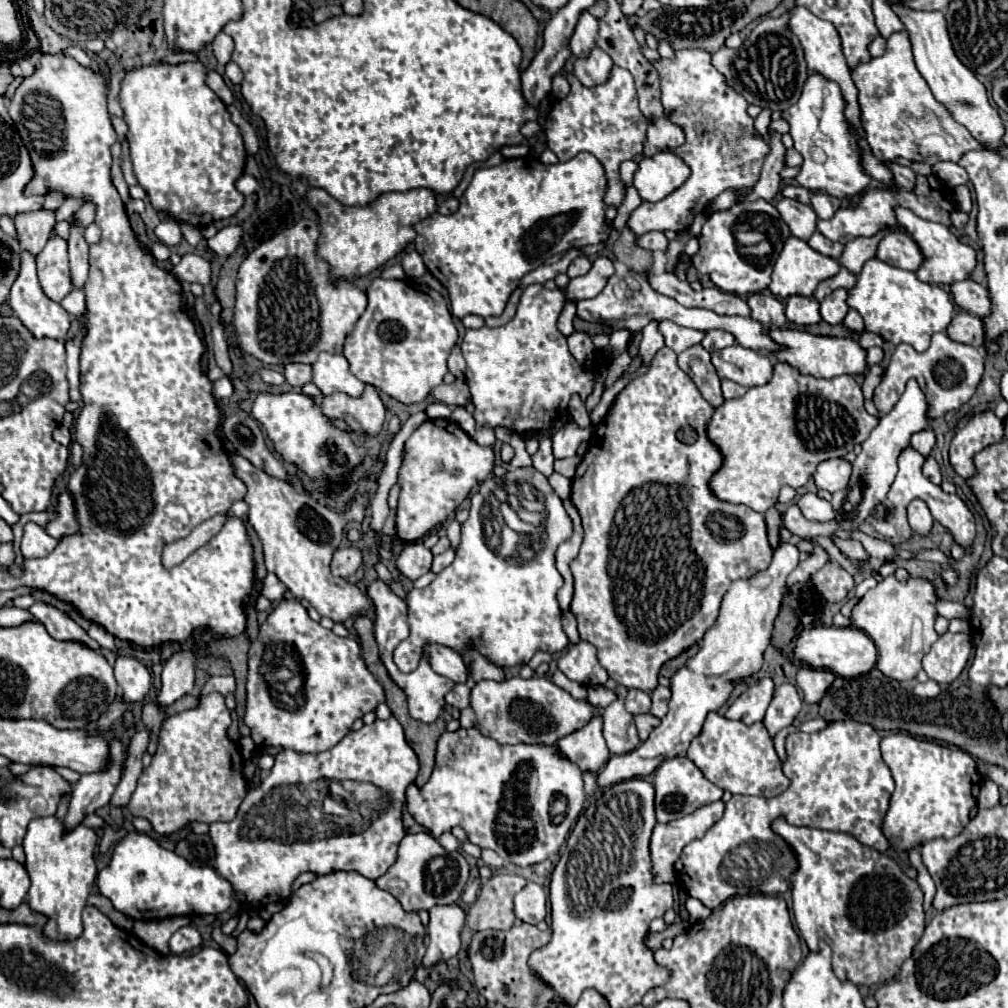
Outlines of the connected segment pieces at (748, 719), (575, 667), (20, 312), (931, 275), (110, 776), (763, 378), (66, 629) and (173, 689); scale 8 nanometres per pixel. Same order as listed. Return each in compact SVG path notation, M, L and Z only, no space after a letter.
M769 677L755 679L753 685L727 707L725 717L733 721L743 721L745 725L763 721L763 713L767 711L771 697L773 697L773 681Z
M587 641L569 645L565 653L561 651L561 655L557 657L557 667L569 679L573 679L585 687L607 683L607 671L601 669L601 665L597 661L597 651Z
M27 251L21 253L21 271L19 277L15 281L15 285L11 287L11 295L9 295L9 305L13 309L13 315L31 331L31 335L35 339L57 339L57 341L65 341L67 331L69 331L69 313L55 301L51 301L37 279L37 271L35 271L35 257Z
M895 207L895 219L897 223L905 229L905 233L917 243L921 255L923 255L923 263L917 269L917 279L923 283L937 283L937 285L951 285L955 281L967 279L967 275L975 269L975 251L965 245L961 239L957 239L951 229L943 223L933 223L933 221L925 221L921 217L917 217L911 209L905 207Z
M123 743L115 745L115 765L107 769L107 773L85 773L81 775L79 783L75 783L67 815L63 819L65 831L73 831L75 827L81 825L81 821L95 813L99 807L107 805L111 799L111 793L115 791L119 779L121 779L121 761L123 761Z
M733 345L713 353L713 365L721 379L735 381L743 387L765 385L773 375L773 365L767 355Z
M35 603L31 609L29 609L43 625L45 629L49 631L49 635L57 641L75 641L75 643L81 643L93 651L101 651L99 643L93 641L69 615L61 613L59 609L51 607L51 605L45 605L45 603Z
M175 653L165 665L163 665L163 685L157 695L157 705L161 709L167 709L177 699L187 695L193 689L195 681L195 653Z

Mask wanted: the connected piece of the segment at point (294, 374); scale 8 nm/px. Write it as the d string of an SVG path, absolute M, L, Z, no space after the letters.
M287 365L285 367L285 379L295 389L301 389L303 385L311 383L311 377L313 377L313 371L309 365Z

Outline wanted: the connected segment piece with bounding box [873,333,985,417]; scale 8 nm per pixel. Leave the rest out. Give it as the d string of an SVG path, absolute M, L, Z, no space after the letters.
M935 333L935 337L931 337L929 349L923 353L917 353L911 345L901 343L901 345L897 345L897 349L891 357L891 363L889 363L887 371L883 373L879 387L875 389L873 403L879 409L879 415L889 413L891 405L895 405L895 401L901 397L905 383L911 377L915 377L919 381L923 393L927 393L927 401L931 405L931 417L941 417L947 411L959 409L963 403L967 403L971 399L971 395L975 393L975 389L981 381L981 375L983 375L983 361L985 361L983 349L951 341L947 337L947 333Z

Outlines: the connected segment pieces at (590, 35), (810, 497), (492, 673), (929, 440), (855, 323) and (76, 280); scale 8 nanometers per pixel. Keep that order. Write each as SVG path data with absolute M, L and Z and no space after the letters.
M589 11L583 13L583 17L579 19L579 25L575 27L575 33L573 33L571 41L569 41L569 47L571 47L573 57L577 57L577 59L589 57L589 53L591 53L593 47L595 47L597 31L599 31L597 19L595 19Z
M805 493L803 497L799 497L799 507L805 513L807 519L811 521L828 521L834 518L832 505L829 501L817 497L817 493Z
M467 649L463 653L463 661L467 661L467 667L469 667L469 681L467 681L469 687L473 687L475 683L479 683L483 679L491 679L491 681L505 679L503 669L499 669L497 665L491 665L491 661L481 657L475 649Z
M927 429L927 433L917 433L913 439L911 439L911 447L921 453L923 457L927 457L931 453L935 445L935 433L931 429Z
M849 309L849 313L847 313L843 325L849 327L849 329L851 329L853 333L857 333L857 335L863 333L863 329L865 329L865 325L863 325L863 317L859 317L859 313L855 313L855 309Z
M71 227L69 237L69 261L71 261L71 281L73 289L81 289L87 281L89 273L89 257L87 257L89 245L83 239L83 229Z

